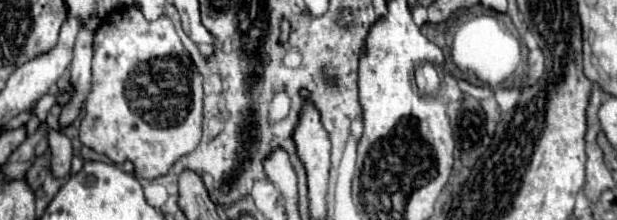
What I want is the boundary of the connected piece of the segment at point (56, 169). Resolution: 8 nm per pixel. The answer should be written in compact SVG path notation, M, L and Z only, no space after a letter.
M49 129L49 147L51 147L51 171L53 177L61 179L71 171L71 159L73 159L73 147L65 133Z

